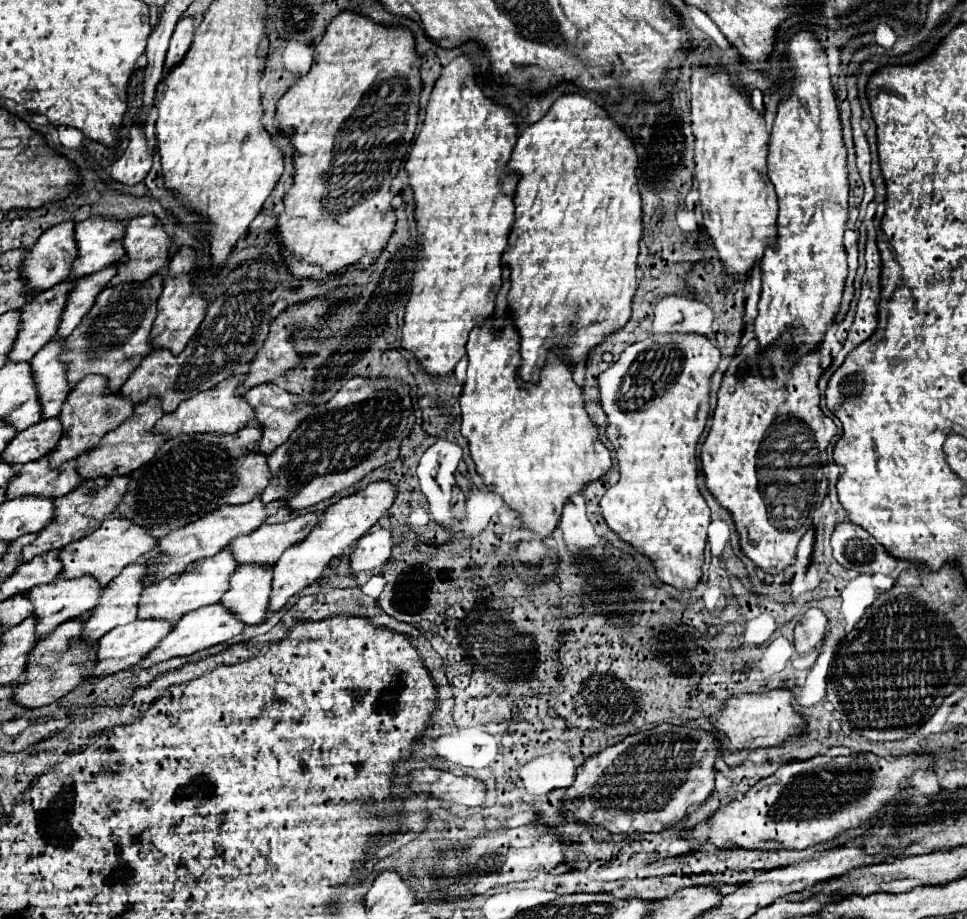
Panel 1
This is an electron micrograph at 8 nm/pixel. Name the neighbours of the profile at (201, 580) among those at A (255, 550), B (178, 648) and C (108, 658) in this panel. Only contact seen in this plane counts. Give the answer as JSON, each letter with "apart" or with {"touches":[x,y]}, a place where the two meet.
{"A":{"touches":[232,555]},"B":{"touches":[196,608]},"C":{"touches":[155,618]}}

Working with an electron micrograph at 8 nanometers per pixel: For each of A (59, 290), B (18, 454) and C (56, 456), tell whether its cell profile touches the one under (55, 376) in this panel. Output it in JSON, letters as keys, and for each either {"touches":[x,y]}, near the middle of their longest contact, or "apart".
{"A":{"touches":[39,350]},"B":{"touches":[50,417]},"C":{"touches":[64,402]}}

